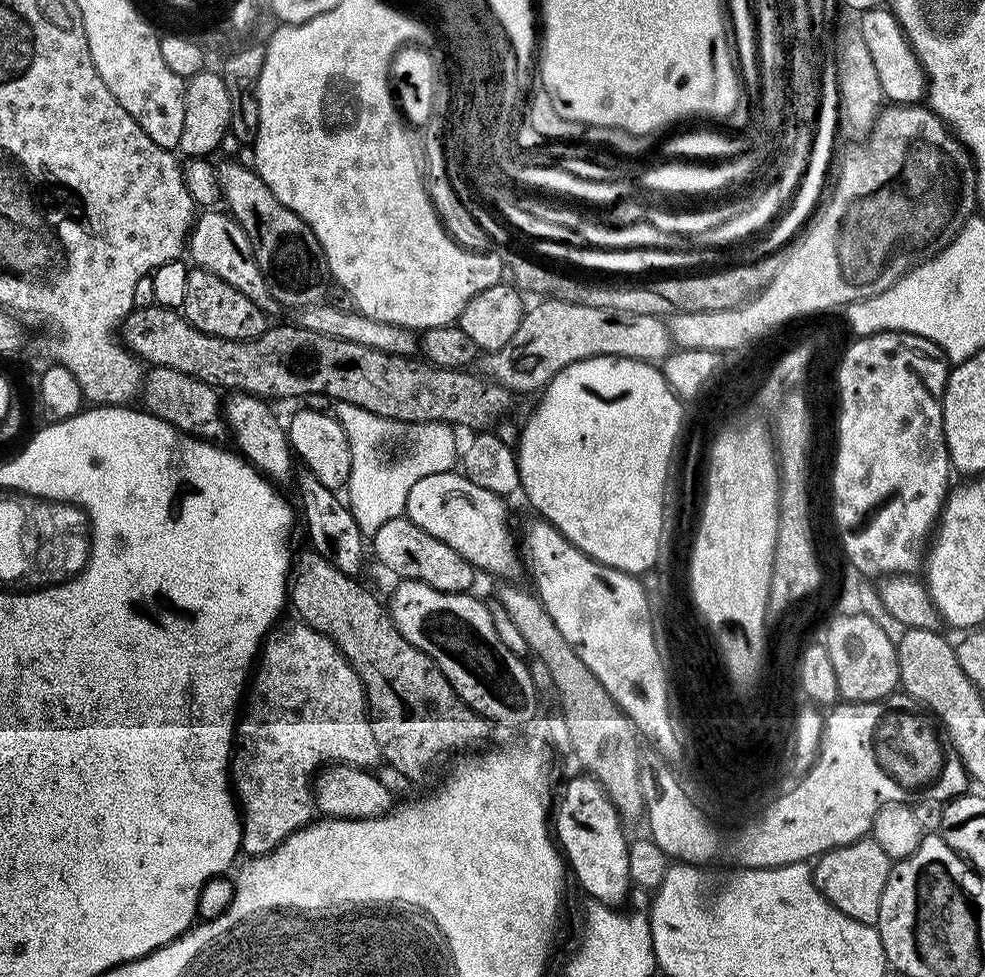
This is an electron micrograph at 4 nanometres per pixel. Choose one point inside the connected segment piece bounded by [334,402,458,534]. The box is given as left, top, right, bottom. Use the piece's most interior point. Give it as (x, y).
(378, 485)

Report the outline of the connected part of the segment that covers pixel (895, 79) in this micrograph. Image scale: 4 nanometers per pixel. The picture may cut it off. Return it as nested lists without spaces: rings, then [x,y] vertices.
[[[887,7],[866,9],[859,13],[858,29],[863,42],[870,50],[871,61],[878,72],[878,81],[884,91],[885,101],[892,104],[919,104],[926,96],[926,77],[920,59],[914,54],[906,38],[904,28],[896,21],[896,15]]]

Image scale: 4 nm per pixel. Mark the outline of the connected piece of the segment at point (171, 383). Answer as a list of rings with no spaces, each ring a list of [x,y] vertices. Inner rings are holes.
[[[155,365],[148,371],[143,377],[140,395],[147,411],[173,425],[177,431],[199,439],[222,442],[225,436],[227,438],[228,427],[222,413],[222,398],[220,400],[219,391],[213,385],[194,379],[172,367]]]

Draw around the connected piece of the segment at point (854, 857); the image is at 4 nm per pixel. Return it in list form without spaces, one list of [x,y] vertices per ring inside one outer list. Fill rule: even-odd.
[[[873,838],[855,840],[852,844],[823,853],[815,861],[814,879],[824,897],[842,914],[863,924],[875,925],[882,906],[882,890],[886,890],[893,863]]]

